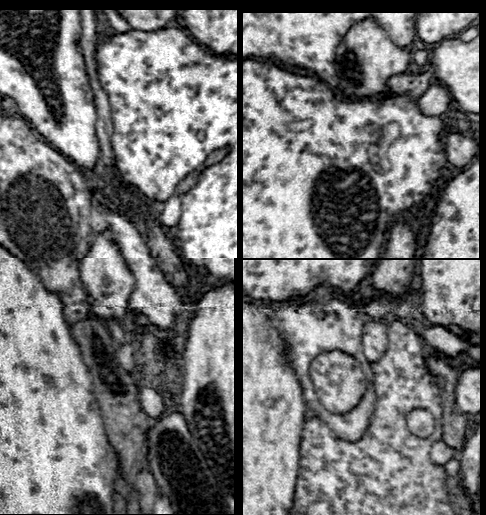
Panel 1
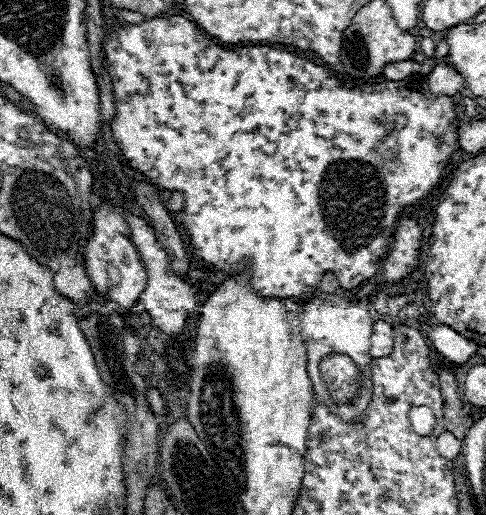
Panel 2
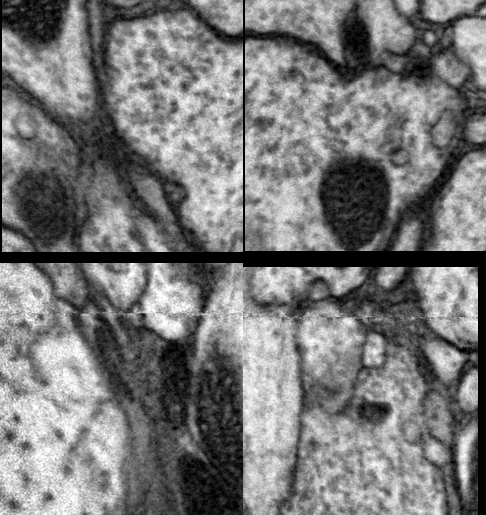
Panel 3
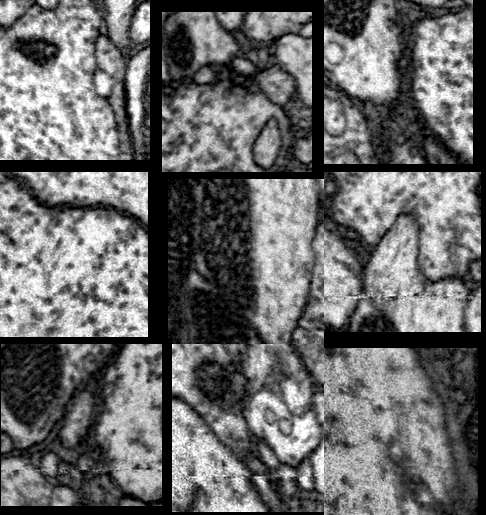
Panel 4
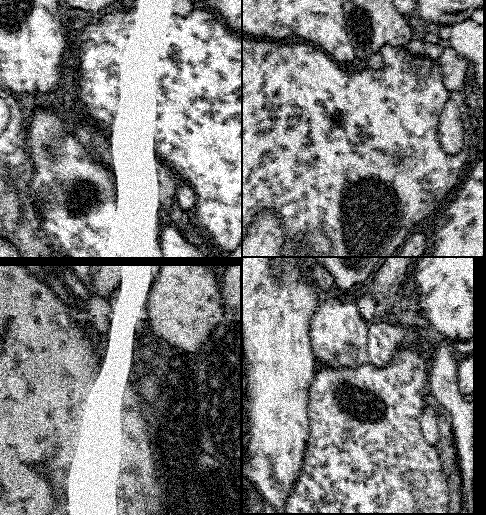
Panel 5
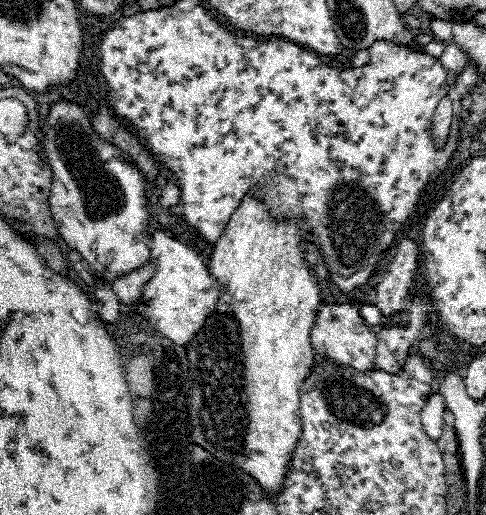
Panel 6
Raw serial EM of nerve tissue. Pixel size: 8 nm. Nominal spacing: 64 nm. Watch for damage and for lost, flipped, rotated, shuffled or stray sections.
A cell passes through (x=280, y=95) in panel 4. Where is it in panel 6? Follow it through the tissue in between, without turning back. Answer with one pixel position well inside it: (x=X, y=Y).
(x=454, y=60)

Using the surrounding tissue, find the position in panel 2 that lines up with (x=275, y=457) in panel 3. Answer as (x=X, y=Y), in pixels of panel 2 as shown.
(x=284, y=448)

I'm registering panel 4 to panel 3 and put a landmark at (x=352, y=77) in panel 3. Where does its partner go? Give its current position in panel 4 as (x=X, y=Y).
(x=176, y=96)

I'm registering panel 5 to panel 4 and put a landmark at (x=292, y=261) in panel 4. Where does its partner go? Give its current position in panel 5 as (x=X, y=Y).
(x=290, y=426)

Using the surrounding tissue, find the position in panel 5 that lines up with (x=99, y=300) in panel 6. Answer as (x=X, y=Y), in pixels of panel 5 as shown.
(x=87, y=307)

